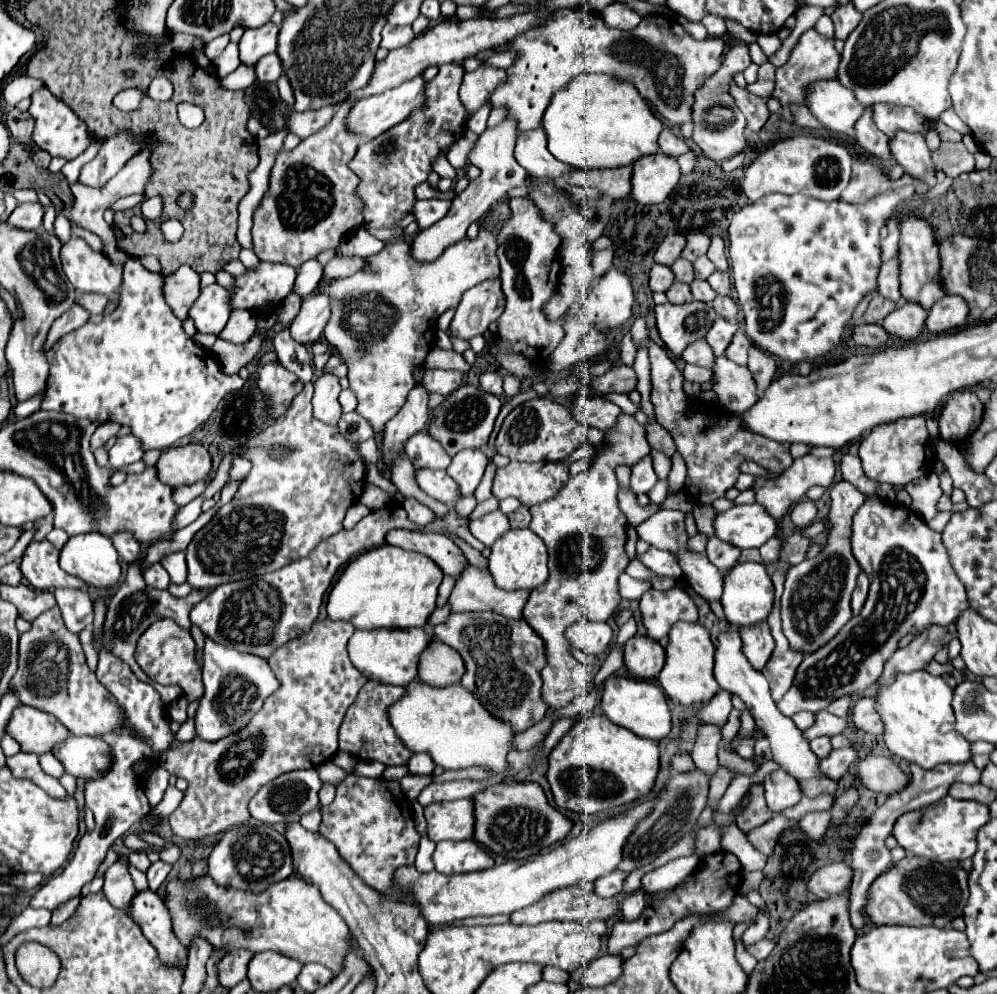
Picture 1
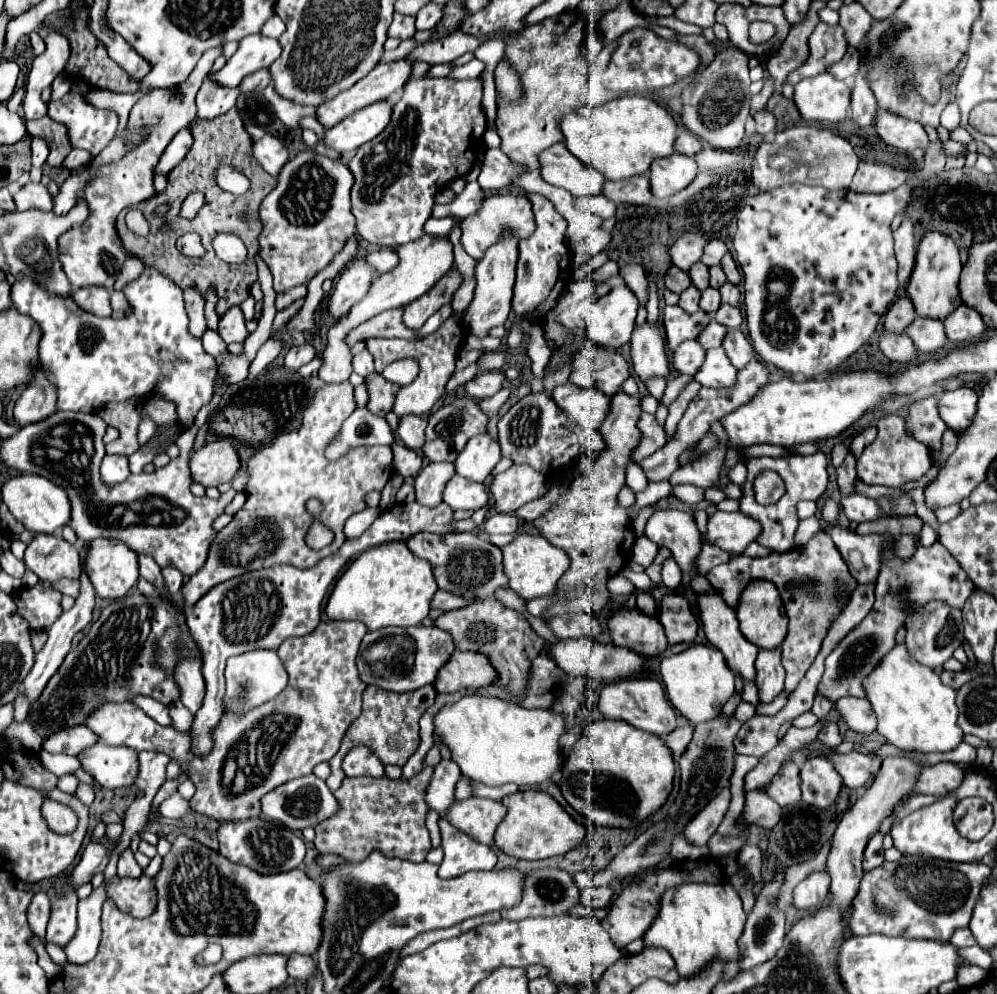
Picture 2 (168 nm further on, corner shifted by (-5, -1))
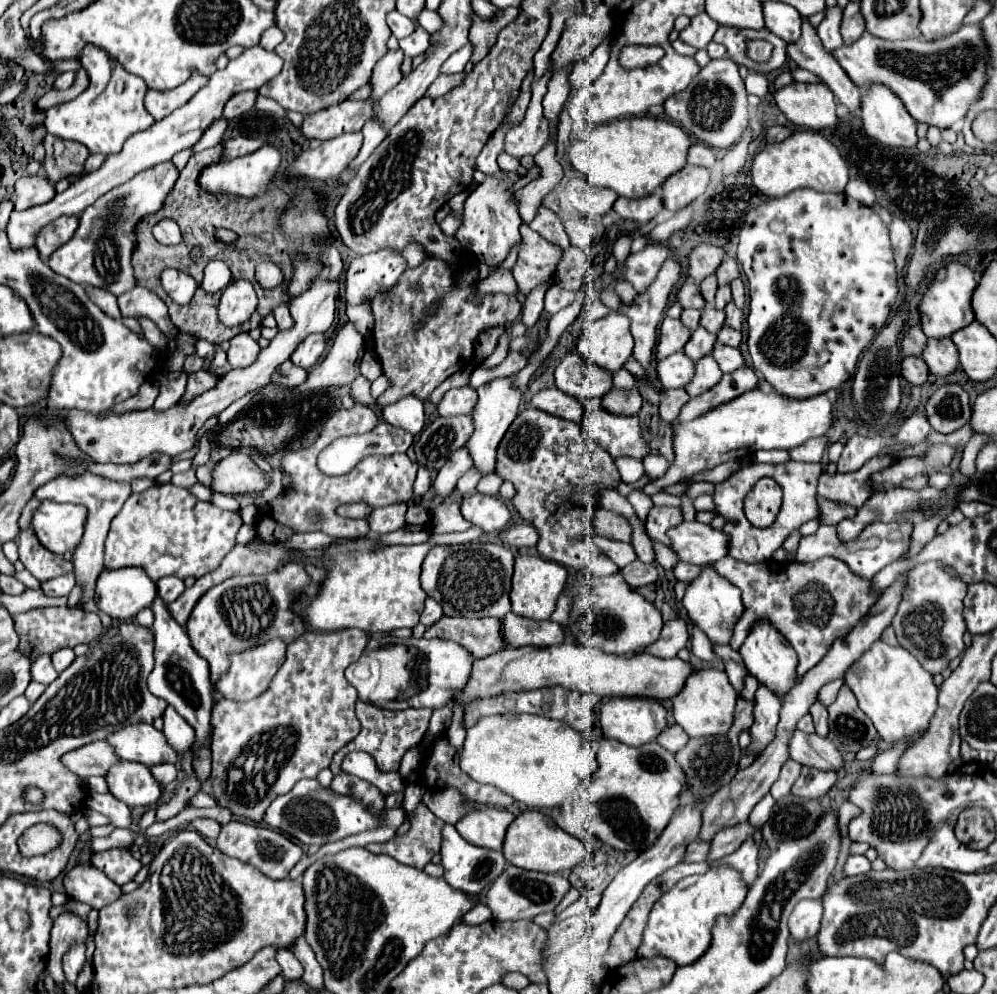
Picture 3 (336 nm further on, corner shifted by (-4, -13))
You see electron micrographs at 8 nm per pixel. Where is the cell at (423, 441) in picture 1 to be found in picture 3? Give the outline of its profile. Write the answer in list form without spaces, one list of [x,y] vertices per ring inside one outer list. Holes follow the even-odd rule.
[[[408,397],[408,399],[400,399],[400,403],[392,403],[392,407],[384,407],[382,419],[412,435],[418,435],[424,427],[424,409],[420,399]]]

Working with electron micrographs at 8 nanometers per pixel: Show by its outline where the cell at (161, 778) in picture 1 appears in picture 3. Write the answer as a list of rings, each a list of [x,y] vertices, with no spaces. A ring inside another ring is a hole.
[[[168,707],[162,715],[164,719],[164,735],[168,745],[174,747],[174,751],[178,753],[178,757],[184,757],[190,753],[190,747],[194,743],[194,729],[188,727],[188,723],[184,723],[184,719],[180,719],[180,715],[176,715],[176,711],[172,707]]]

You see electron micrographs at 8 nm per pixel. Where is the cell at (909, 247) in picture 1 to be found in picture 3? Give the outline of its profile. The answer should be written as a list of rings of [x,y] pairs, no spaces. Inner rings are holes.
[[[944,263],[934,279],[930,281],[928,289],[924,291],[920,303],[918,303],[918,313],[920,313],[920,327],[926,333],[926,337],[950,337],[952,331],[958,331],[960,327],[966,327],[968,323],[974,321],[972,307],[970,307],[970,297],[976,287],[976,277],[974,271],[968,269],[962,263]]]

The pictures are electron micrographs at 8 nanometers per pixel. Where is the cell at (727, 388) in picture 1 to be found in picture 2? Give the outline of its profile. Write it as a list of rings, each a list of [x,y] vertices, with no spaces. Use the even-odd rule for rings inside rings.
[[[723,347],[709,349],[701,369],[695,373],[695,381],[703,387],[729,387],[735,383],[737,369],[729,363]]]

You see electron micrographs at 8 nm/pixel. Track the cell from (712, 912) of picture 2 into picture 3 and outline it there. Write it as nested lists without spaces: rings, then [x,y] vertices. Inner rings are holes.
[[[730,867],[710,869],[704,875],[686,877],[676,883],[668,893],[664,893],[652,907],[648,925],[644,929],[644,939],[638,947],[638,957],[668,957],[678,967],[692,965],[698,961],[712,943],[712,929],[720,915],[732,917],[742,907],[746,899],[746,885],[740,873]]]

